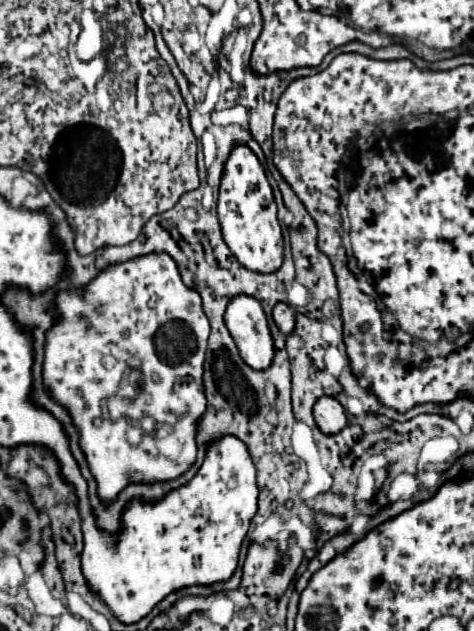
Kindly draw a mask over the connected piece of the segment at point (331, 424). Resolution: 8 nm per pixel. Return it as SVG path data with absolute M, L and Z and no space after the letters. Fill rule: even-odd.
M320 398L314 406L314 420L324 434L338 434L346 426L346 412L336 398Z

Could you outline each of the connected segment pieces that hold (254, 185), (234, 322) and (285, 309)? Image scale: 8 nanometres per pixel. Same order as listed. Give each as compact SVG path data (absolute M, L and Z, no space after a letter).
M236 144L224 164L218 194L218 222L226 246L242 266L254 272L276 272L282 266L282 228L276 218L276 202L264 168L246 144Z
M246 294L234 296L226 306L224 324L242 360L254 370L266 370L274 358L274 342L260 302Z
M278 302L272 310L272 316L274 316L276 326L282 330L282 334L288 336L292 332L292 326L294 326L294 310L288 304Z

